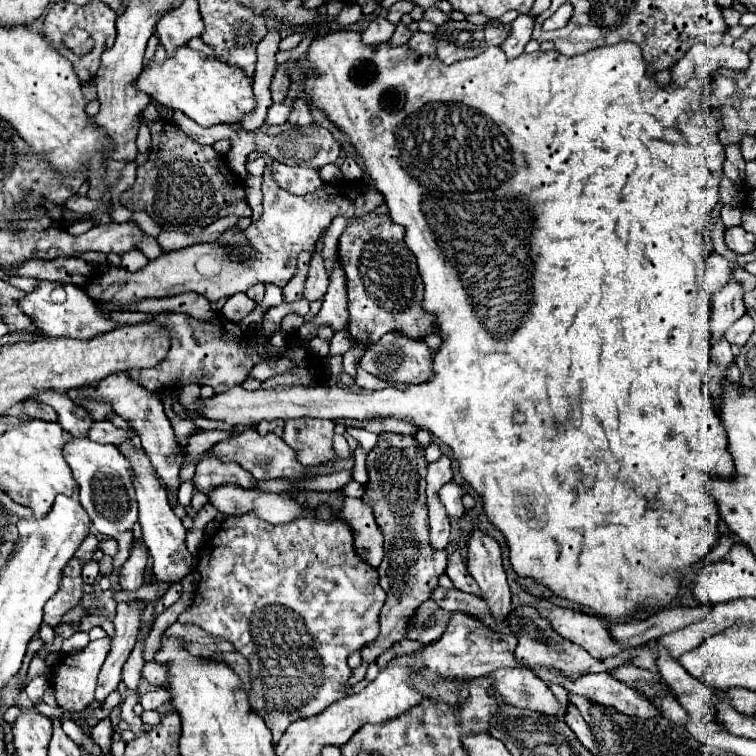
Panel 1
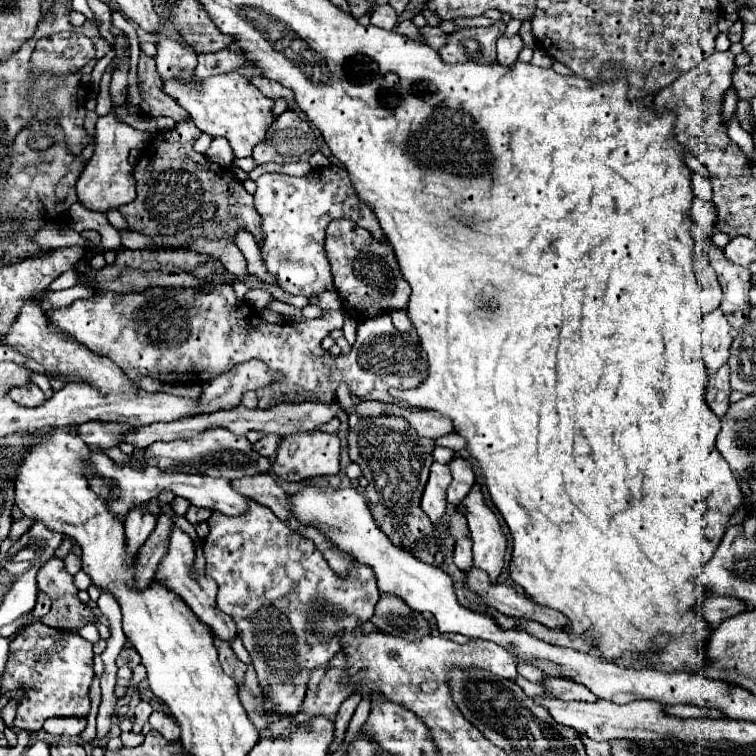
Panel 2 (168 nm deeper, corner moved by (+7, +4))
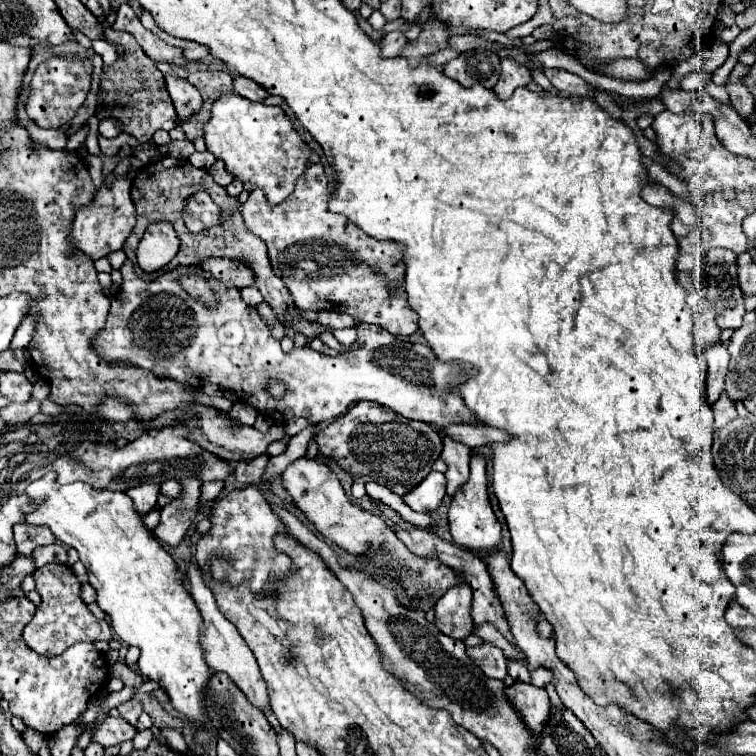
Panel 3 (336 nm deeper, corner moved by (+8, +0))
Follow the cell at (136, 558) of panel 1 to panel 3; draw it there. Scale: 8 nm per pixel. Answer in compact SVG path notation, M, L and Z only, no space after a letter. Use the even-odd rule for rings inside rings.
M138 485L134 489L128 489L126 493L134 501L134 509L140 515L146 515L156 505L156 499L160 495L160 485Z

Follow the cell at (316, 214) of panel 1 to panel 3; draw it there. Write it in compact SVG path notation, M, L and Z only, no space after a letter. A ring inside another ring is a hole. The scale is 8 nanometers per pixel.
M320 163L310 165L306 173L296 183L292 197L282 201L280 205L268 205L264 201L262 191L252 191L248 201L242 205L242 217L246 227L253 234L266 241L270 253L270 265L274 273L284 281L290 289L294 303L302 311L338 311L350 313L356 319L380 325L392 335L414 335L418 331L418 315L408 309L408 297L404 291L404 247L396 245L396 241L378 241L366 235L358 225L348 221L342 215L334 215L328 211L328 179ZM390 283L398 283L396 291L390 291Z

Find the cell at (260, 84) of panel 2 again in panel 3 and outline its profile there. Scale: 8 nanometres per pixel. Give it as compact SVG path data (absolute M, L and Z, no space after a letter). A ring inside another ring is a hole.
M240 75L234 79L234 91L250 101L264 101L264 97L268 95L266 89L262 89L258 83L254 83L252 79L240 77Z

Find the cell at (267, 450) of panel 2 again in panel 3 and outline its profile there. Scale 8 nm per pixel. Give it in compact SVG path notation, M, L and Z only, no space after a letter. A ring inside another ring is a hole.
M260 455L256 457L254 461L250 463L236 463L236 469L234 469L234 479L238 483L244 483L244 485L250 485L250 483L258 483L264 475L264 469L266 469L266 463L268 463L268 457L266 455Z

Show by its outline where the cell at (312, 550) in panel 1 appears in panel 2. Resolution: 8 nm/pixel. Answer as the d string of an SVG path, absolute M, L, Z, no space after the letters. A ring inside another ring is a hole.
M253 503L251 511L239 517L227 517L213 511L207 523L211 531L203 543L203 555L207 561L205 573L219 585L217 607L235 621L237 635L241 637L245 649L251 655L251 663L255 665L259 687L263 689L265 699L275 705L275 711L265 715L271 719L293 719L303 705L311 673L319 667L327 667L333 655L341 651L343 631L337 631L329 639L321 639L319 633L313 631L315 619L311 617L311 613L317 609L325 609L325 613L331 615L333 621L341 621L341 617L351 615L357 617L357 623L369 621L379 601L379 589L377 579L373 577L373 569L369 569L369 565L359 565L353 559L353 567L347 571L347 575L341 577L333 573L325 557L309 539L301 537L299 531L291 529L273 513L261 513L259 503Z

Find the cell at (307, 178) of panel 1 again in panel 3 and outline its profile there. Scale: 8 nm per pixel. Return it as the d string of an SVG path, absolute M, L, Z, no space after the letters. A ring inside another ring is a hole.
M216 161L216 163L208 169L208 173L210 173L212 179L214 179L218 185L222 185L222 187L226 187L226 185L232 183L232 175L226 171L226 167L224 167L222 161Z

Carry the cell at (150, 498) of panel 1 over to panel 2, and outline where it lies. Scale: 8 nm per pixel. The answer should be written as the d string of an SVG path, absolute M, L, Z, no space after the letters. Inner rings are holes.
M177 525L171 527L171 533L169 533L169 545L167 545L167 553L165 557L159 561L157 565L157 571L155 571L155 579L159 583L163 583L167 589L171 589L173 593L177 593L187 605L189 609L203 621L207 623L213 633L225 641L231 641L237 631L235 631L235 623L231 621L229 615L221 613L215 605L215 595L217 595L217 585L207 577L207 575L195 575L193 571L193 559L195 559L195 549L193 549L193 541L191 537L181 531Z

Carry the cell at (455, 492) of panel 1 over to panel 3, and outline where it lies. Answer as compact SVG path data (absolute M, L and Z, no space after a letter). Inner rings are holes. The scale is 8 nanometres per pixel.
M442 435L442 443L444 443L444 449L442 449L440 459L448 465L448 471L446 471L448 495L454 495L464 485L464 481L468 479L470 449L464 443L452 441L450 437L444 437L444 435Z

